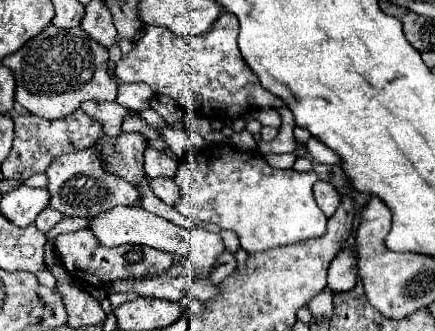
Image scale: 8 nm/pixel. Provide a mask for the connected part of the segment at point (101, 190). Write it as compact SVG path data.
M92 150L86 152L74 152L56 158L48 170L46 176L50 180L48 192L50 192L50 208L56 208L64 216L80 216L80 218L90 218L98 216L98 212L108 212L110 208L116 206L140 206L140 192L134 188L134 184L126 184L126 180L118 180L112 172L106 172L102 168L102 160L94 156Z

